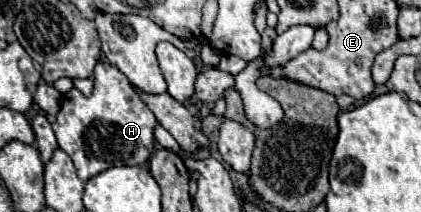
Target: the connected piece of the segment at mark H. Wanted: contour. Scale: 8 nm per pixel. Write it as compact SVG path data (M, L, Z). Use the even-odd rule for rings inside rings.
M98 63L96 65L96 75L94 75L94 91L86 97L78 89L70 89L68 93L62 95L62 107L58 111L58 119L52 125L58 145L62 151L70 155L74 161L74 167L78 171L78 177L82 181L88 181L92 175L98 175L104 169L116 167L116 165L142 165L150 159L152 149L154 149L154 131L156 117L152 111L142 103L130 81L110 63Z

